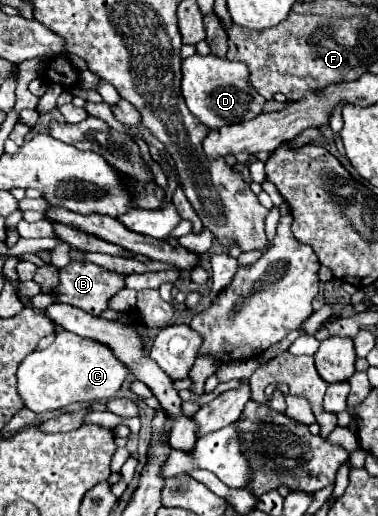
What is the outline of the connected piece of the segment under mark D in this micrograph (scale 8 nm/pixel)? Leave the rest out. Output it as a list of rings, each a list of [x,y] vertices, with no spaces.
[[[194,54],[182,62],[182,96],[186,100],[188,110],[198,118],[200,124],[208,128],[232,126],[238,122],[246,122],[262,114],[264,98],[252,90],[248,82],[248,68],[242,62],[232,62],[228,58],[216,56],[200,56]]]

